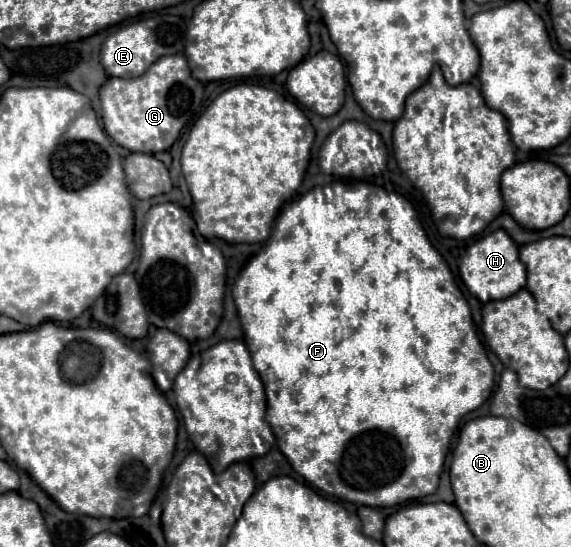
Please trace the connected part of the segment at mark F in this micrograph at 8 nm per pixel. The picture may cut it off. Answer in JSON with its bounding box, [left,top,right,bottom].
[233,181,495,507]

